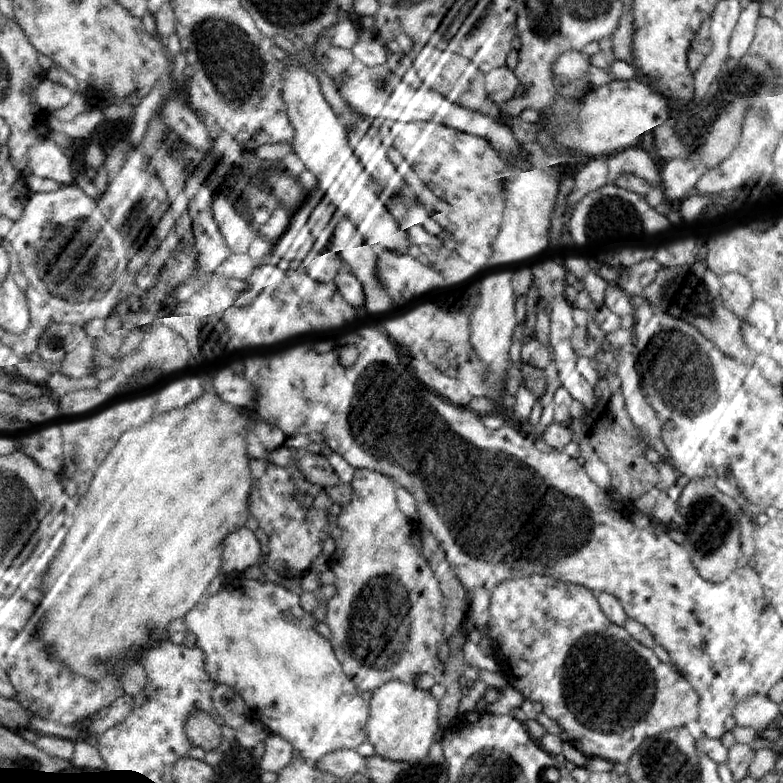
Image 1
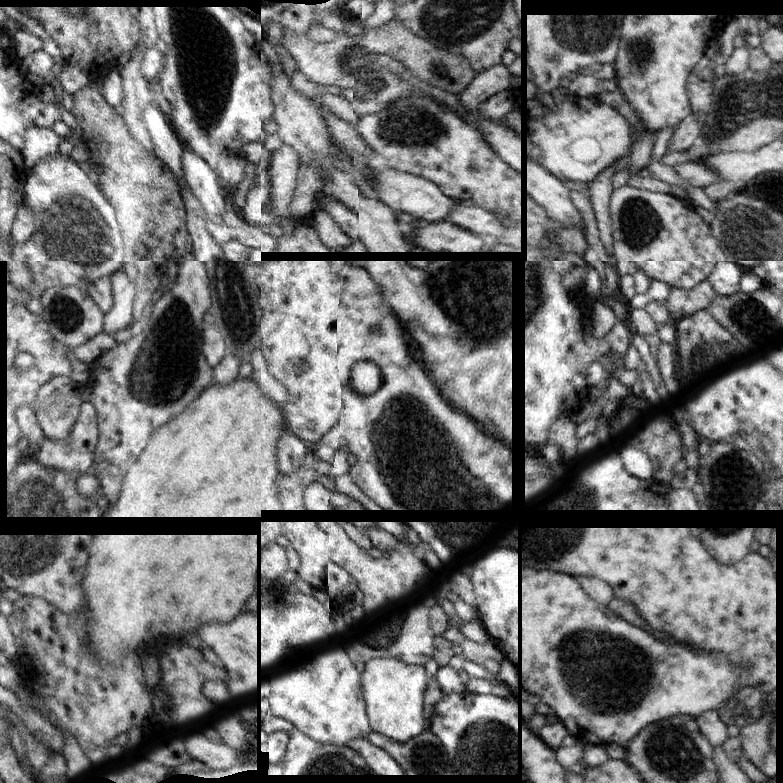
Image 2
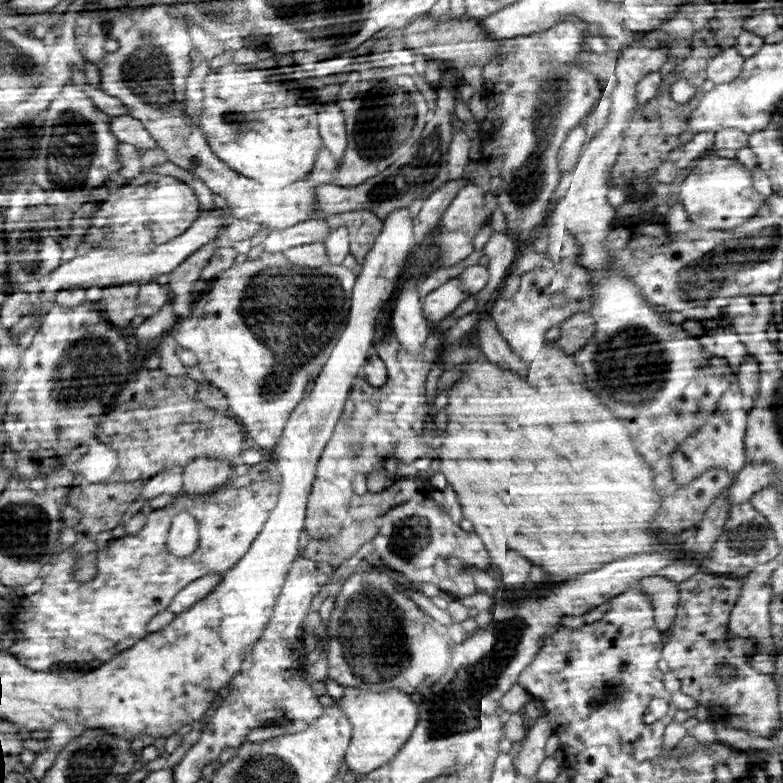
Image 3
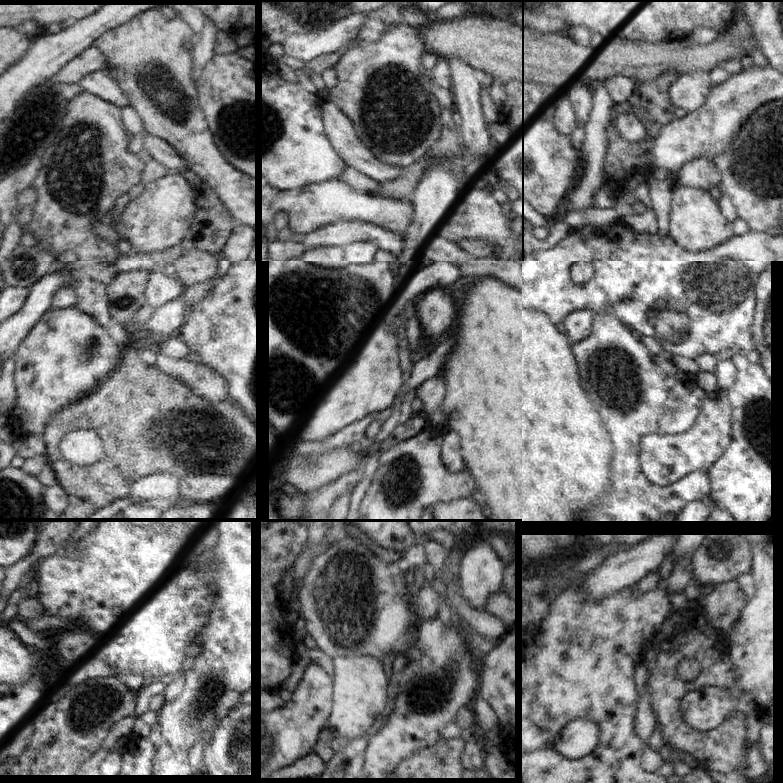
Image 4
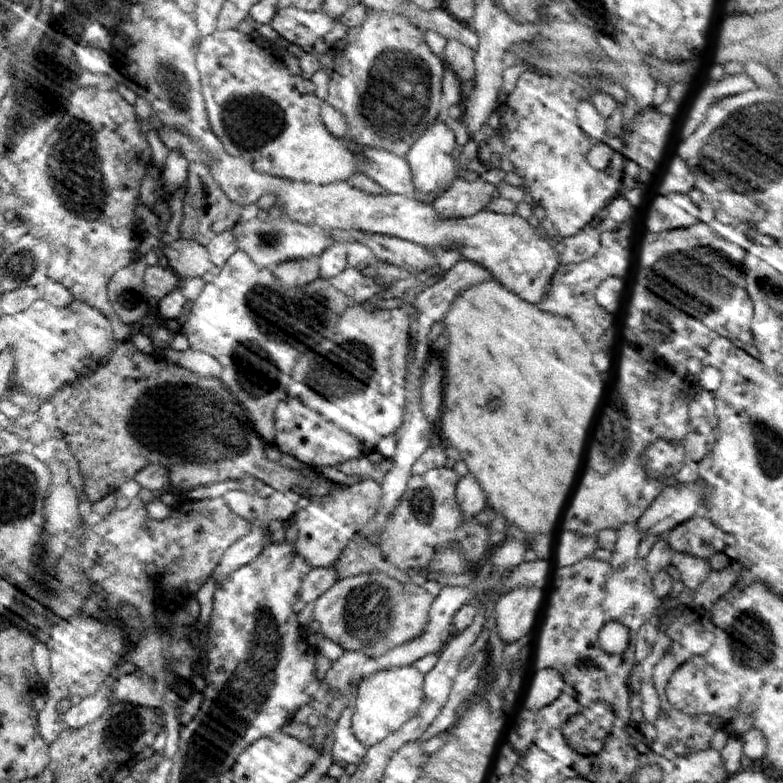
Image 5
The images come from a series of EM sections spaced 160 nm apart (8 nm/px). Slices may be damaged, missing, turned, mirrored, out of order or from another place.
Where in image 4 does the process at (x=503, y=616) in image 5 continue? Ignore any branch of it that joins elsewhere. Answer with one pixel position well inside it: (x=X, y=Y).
(x=481, y=572)

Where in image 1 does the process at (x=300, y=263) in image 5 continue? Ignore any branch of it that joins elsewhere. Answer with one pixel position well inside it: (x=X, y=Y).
(x=401, y=277)

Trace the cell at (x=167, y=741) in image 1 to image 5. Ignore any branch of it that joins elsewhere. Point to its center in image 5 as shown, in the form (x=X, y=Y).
(x=561, y=634)

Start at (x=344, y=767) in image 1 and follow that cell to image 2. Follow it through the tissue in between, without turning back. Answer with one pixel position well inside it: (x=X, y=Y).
(x=380, y=764)

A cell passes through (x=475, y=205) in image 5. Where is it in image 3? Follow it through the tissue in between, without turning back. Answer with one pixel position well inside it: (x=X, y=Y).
(x=467, y=210)

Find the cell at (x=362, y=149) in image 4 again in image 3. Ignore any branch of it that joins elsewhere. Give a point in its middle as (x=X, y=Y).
(x=331, y=119)

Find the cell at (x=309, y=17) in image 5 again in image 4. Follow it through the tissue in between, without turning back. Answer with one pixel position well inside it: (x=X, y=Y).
(x=304, y=47)

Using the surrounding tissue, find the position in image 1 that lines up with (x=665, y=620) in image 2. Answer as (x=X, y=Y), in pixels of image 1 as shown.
(x=665, y=629)

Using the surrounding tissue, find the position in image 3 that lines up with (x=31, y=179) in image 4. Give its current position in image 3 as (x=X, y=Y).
(x=22, y=178)

